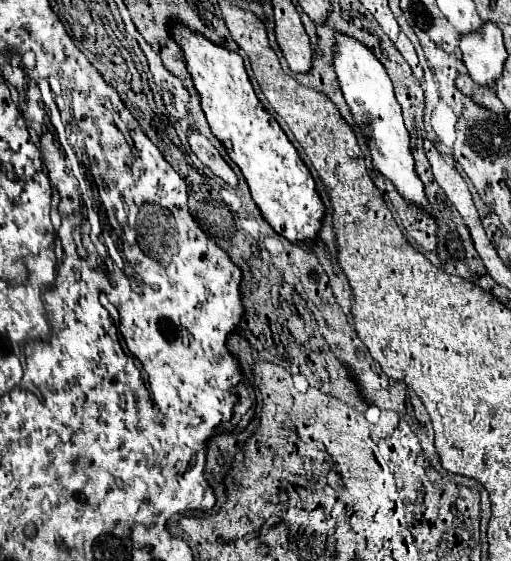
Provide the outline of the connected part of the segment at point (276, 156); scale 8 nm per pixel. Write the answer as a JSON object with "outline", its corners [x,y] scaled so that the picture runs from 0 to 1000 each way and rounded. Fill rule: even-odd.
{"outline":[[[350,36],[339,39],[331,61],[354,86],[413,235],[429,246],[448,282],[468,296],[515,389],[566,431],[616,424],[636,367],[616,339],[613,314],[585,282],[577,260],[499,171],[476,103],[464,93],[417,78],[413,71],[397,71],[397,61],[382,61]]]}

